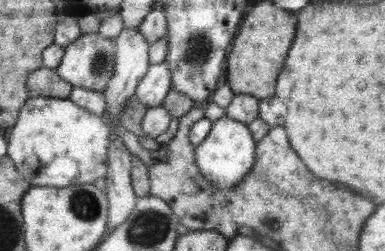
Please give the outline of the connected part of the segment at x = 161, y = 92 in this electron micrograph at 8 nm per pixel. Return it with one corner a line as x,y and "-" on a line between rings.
150,64
150,68
135,89
135,99
142,102
147,109
158,107
172,89
171,85
168,64

